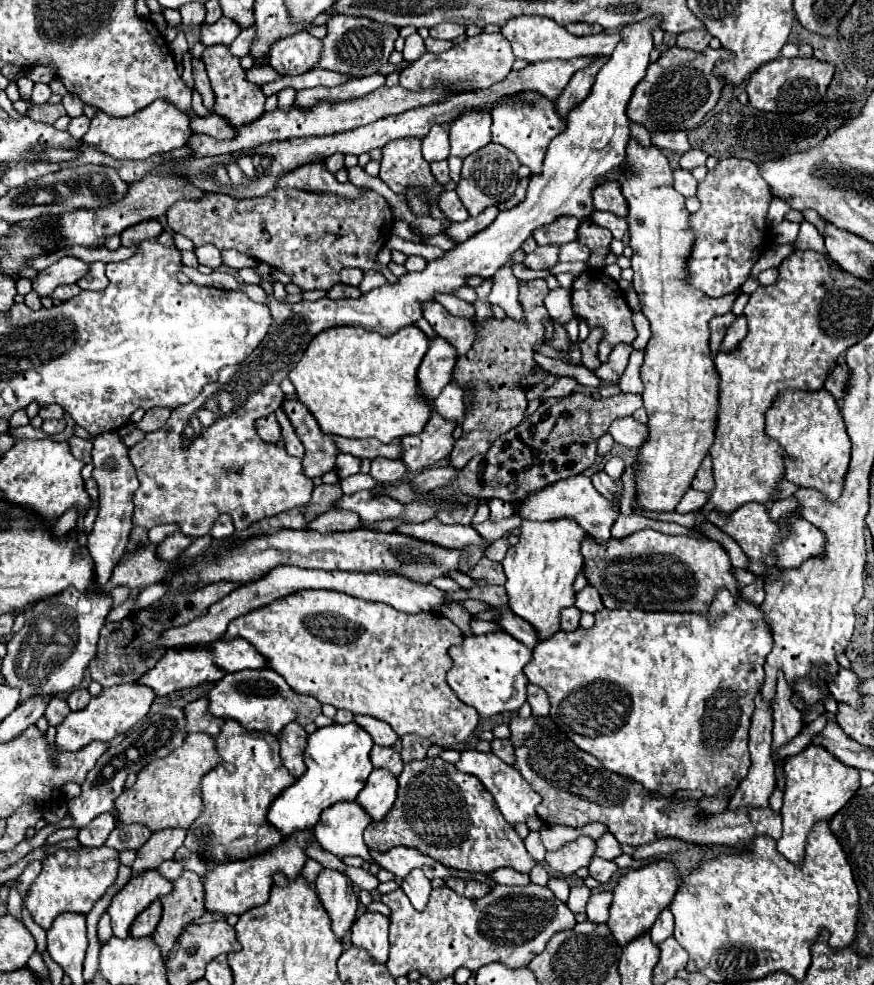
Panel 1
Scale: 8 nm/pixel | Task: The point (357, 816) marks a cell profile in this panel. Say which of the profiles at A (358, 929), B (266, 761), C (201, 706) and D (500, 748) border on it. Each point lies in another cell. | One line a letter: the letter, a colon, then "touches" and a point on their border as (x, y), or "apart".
A: apart
B: apart
C: apart
D: apart

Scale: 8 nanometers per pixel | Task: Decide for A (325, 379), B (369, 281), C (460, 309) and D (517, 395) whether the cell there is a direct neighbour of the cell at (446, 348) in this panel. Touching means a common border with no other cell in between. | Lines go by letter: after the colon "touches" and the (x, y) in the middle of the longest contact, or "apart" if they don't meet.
A: touches (417, 374)
B: apart
C: apart
D: touches (454, 367)

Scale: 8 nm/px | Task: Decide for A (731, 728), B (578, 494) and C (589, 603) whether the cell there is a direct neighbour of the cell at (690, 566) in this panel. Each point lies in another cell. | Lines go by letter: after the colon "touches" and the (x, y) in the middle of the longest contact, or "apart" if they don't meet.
A: touches (676, 611)
B: touches (598, 542)
C: touches (599, 594)

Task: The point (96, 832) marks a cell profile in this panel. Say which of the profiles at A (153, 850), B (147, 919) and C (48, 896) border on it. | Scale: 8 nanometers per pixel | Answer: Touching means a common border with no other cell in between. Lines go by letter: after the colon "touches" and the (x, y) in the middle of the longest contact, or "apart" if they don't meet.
A: apart
B: apart
C: touches (93, 846)

